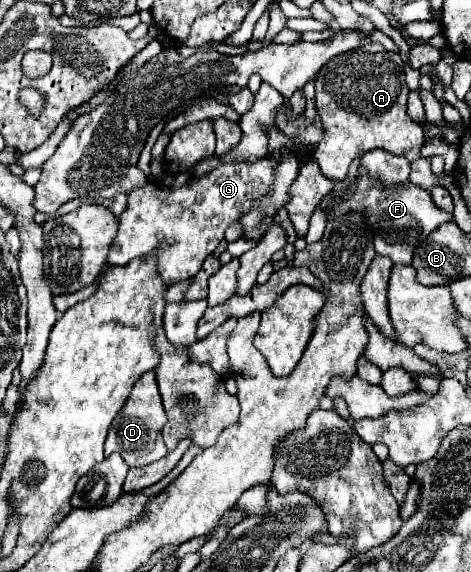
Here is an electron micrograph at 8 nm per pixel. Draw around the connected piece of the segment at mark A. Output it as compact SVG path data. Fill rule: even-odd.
M364 45L326 63L316 77L316 109L326 129L324 141L314 149L320 171L332 181L342 181L350 163L376 147L416 161L424 147L424 131L406 113L408 93L404 61L382 45Z

